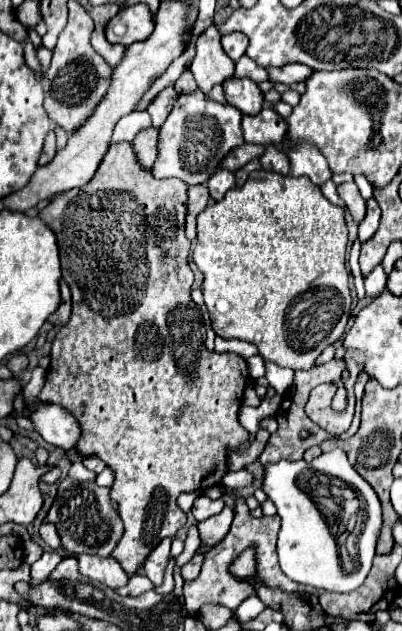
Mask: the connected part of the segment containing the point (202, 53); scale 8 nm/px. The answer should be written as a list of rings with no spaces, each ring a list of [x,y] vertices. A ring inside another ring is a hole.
[[[215,25],[207,27],[197,39],[197,55],[189,69],[203,93],[211,91],[211,87],[223,83],[235,73],[235,63],[223,51],[221,35]]]

